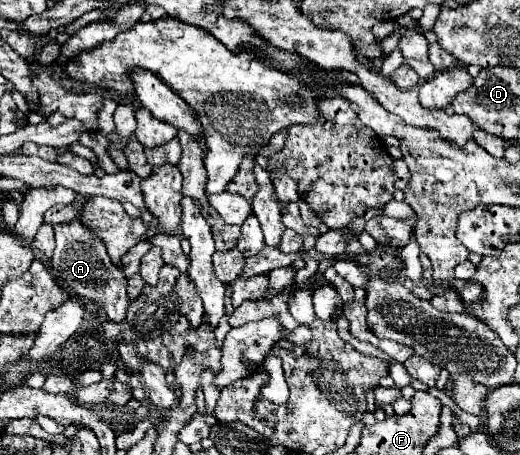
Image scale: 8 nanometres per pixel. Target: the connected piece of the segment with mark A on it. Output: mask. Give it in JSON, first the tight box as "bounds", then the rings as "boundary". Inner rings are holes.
{"bounds":[47,214,129,322],"boundary":[[[81,214],[75,216],[71,222],[67,224],[57,224],[55,226],[55,252],[51,256],[51,260],[47,262],[51,274],[57,278],[57,282],[61,282],[65,288],[69,288],[73,294],[83,296],[85,300],[97,302],[105,308],[107,316],[111,318],[111,322],[123,322],[123,314],[129,308],[129,298],[127,298],[127,280],[123,276],[123,272],[113,266],[105,244],[101,244],[101,240],[93,234],[89,234],[89,230],[85,230],[85,226],[81,226]]]}

